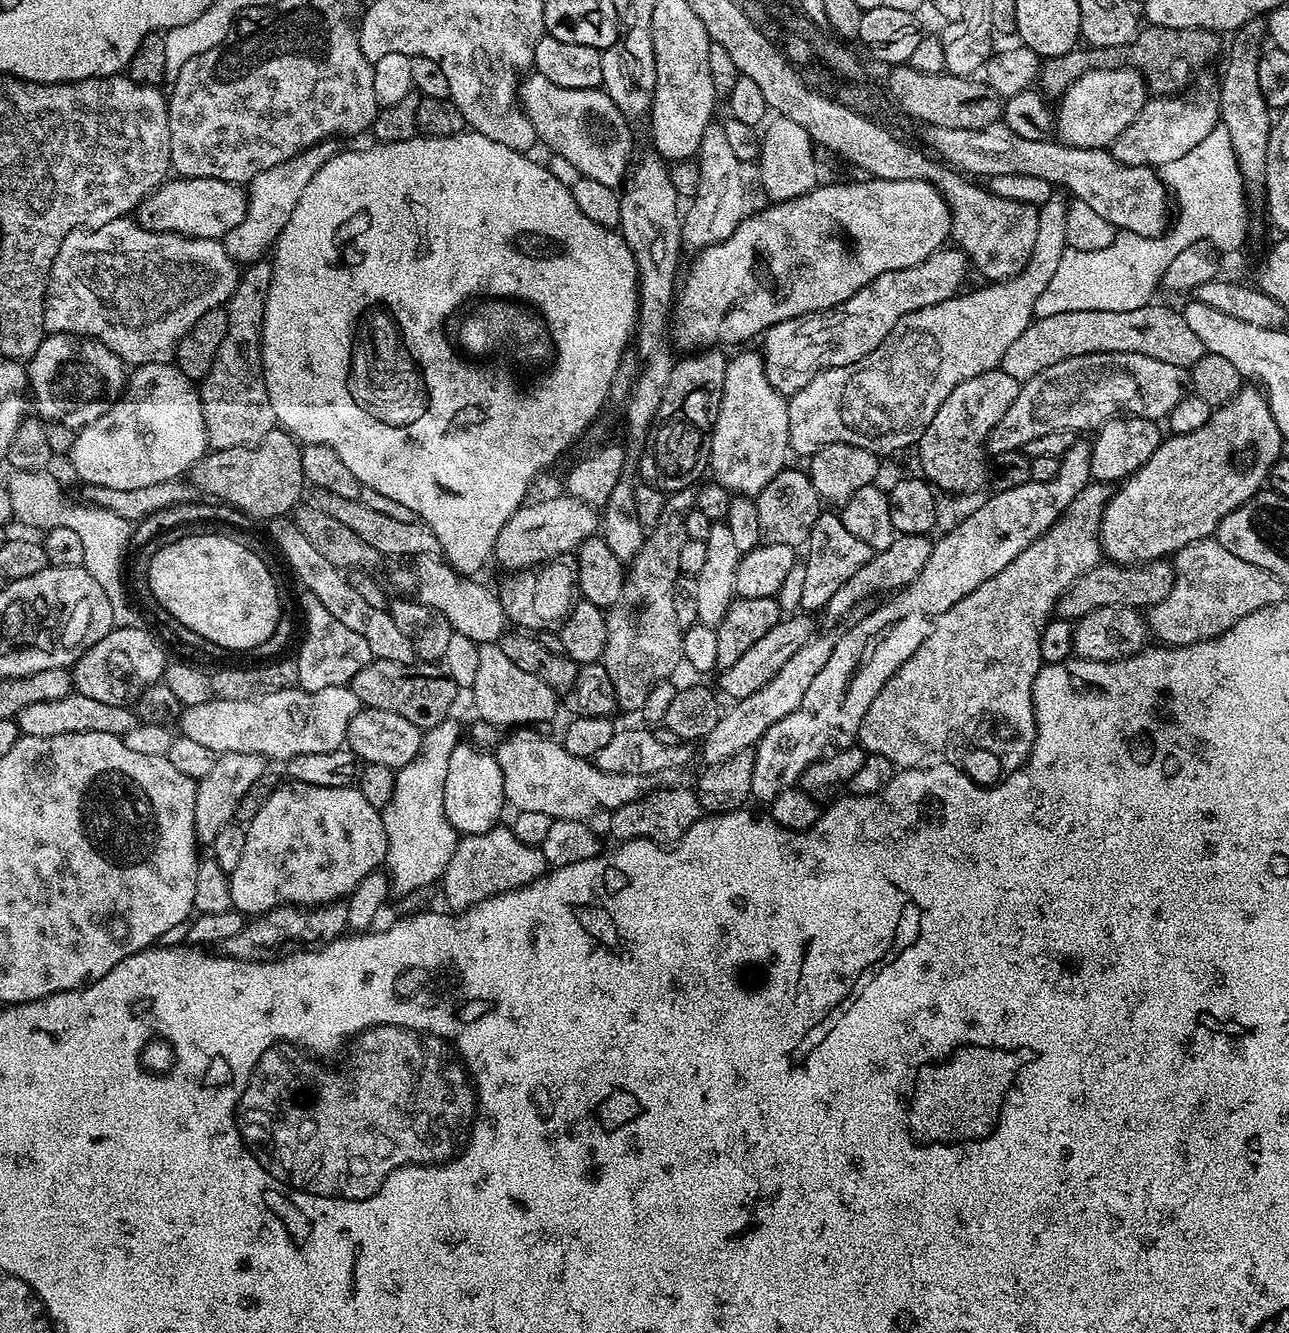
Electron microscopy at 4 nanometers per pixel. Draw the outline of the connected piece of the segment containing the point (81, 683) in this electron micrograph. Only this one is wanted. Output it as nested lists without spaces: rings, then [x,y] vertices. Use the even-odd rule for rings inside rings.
[[[141,626],[131,628],[113,627],[102,642],[94,642],[82,658],[73,664],[72,687],[79,695],[106,702],[109,706],[127,708],[135,705],[140,695],[152,684],[163,681],[166,659],[164,648]]]

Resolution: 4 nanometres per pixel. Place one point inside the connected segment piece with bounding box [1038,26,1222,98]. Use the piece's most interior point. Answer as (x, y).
(1167, 58)

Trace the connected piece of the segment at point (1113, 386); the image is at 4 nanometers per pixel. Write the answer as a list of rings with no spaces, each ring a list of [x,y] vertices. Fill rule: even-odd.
[[[1125,352],[1078,354],[1078,358],[1066,358],[1062,362],[1054,362],[1054,366],[1046,366],[1046,370],[1034,374],[1034,378],[1021,383],[1018,398],[1010,402],[1010,410],[1006,410],[1006,414],[1002,414],[994,430],[990,430],[986,448],[992,454],[1019,452],[1034,438],[1042,438],[1045,434],[1055,432],[1088,434],[1084,432],[1091,433],[1108,420],[1123,418],[1129,414],[1160,422],[1167,418],[1170,410],[1174,410],[1174,406],[1178,406],[1178,402],[1185,395],[1185,369],[1170,366],[1170,362],[1158,362],[1158,358],[1146,358],[1146,354]]]

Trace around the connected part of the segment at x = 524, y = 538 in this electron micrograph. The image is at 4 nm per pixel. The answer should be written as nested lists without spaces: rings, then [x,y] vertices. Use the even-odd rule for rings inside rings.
[[[567,494],[532,503],[525,503],[516,511],[498,534],[494,560],[508,568],[504,570],[534,568],[549,560],[567,557],[567,552],[568,555],[575,553],[580,543],[597,535],[601,527],[597,509]]]

